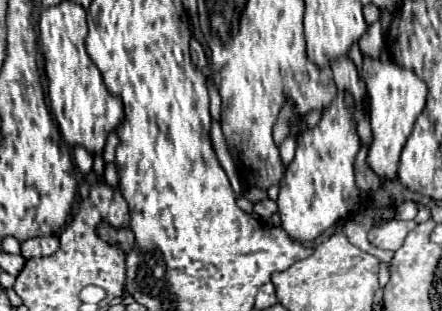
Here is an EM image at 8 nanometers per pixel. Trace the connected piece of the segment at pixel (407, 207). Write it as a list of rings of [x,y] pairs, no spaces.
[[[405,201],[399,209],[397,209],[397,219],[415,219],[415,215],[417,215],[417,209],[419,209],[419,205],[415,203],[415,201]]]

